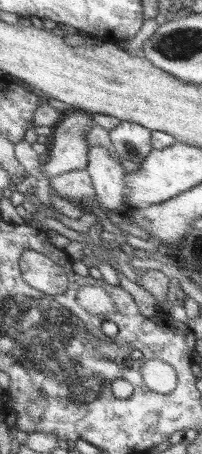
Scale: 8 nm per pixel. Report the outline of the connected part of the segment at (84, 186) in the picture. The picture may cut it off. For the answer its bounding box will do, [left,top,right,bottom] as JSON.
[50,169,94,203]

